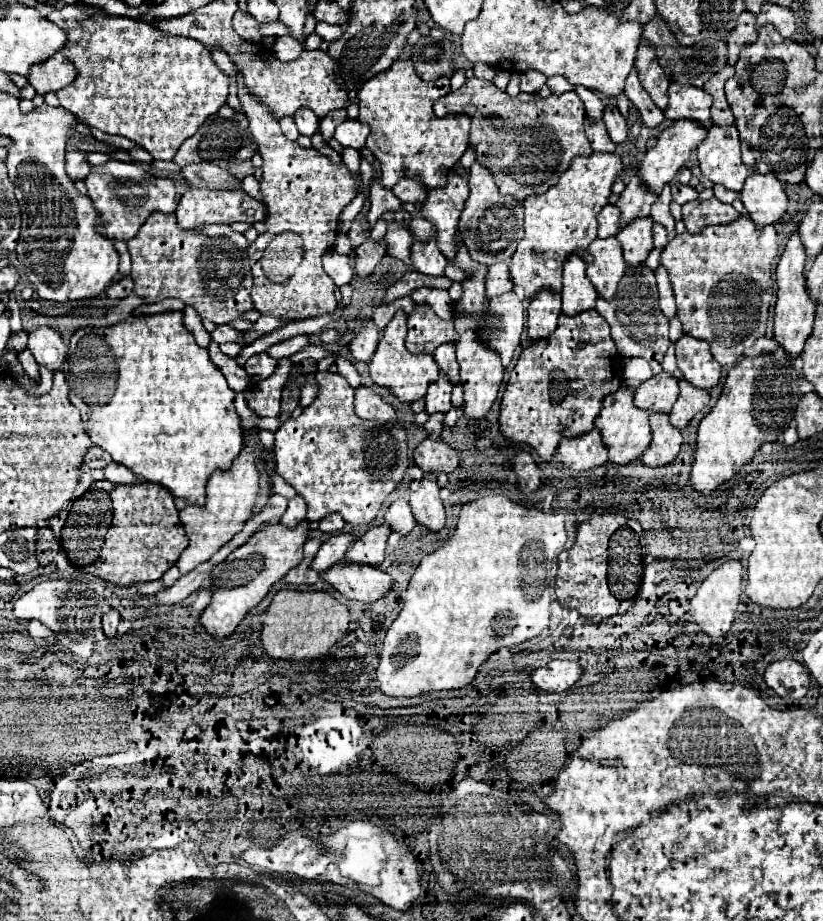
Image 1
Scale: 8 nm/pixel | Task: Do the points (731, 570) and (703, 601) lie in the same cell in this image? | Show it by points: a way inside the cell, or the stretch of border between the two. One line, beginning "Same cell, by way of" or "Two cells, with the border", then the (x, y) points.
Same cell, by way of (724, 592)

